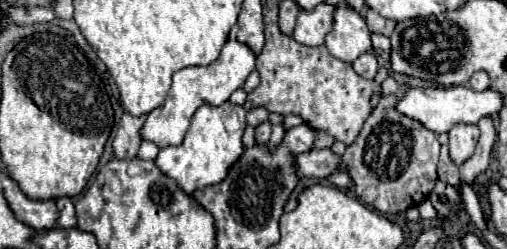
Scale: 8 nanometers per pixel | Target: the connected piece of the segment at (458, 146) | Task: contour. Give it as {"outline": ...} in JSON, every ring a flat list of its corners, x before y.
{"outline":[[456,124,448,136,450,136,450,160,460,166,464,160,468,160,474,152,476,140,478,140,478,128,474,124]]}

